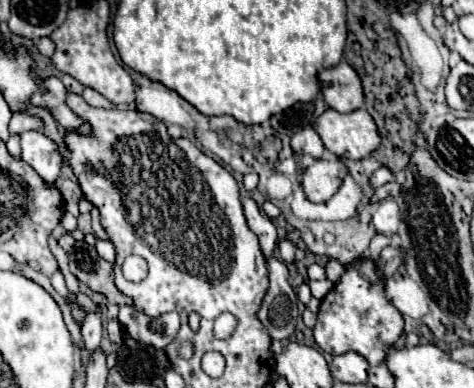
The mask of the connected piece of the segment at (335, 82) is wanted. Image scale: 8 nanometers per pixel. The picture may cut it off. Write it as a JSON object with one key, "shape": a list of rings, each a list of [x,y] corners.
{"shape":[[[341,62],[335,68],[323,70],[319,74],[319,78],[331,84],[331,86],[323,88],[321,94],[333,110],[353,112],[353,110],[363,106],[365,98],[363,98],[361,78],[357,76],[357,72],[347,62]]]}

